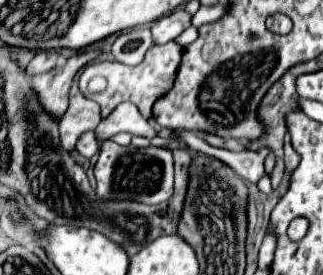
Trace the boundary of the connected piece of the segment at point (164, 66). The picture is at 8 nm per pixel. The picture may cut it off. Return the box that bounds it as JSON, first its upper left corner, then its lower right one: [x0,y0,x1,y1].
[80,42,184,120]

